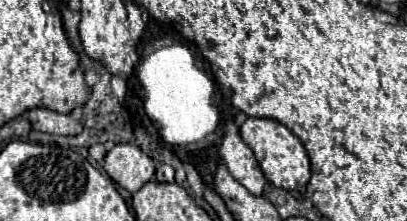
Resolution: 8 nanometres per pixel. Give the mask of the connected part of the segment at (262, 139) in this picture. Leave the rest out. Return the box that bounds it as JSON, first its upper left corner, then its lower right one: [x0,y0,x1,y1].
[240,117,310,191]

